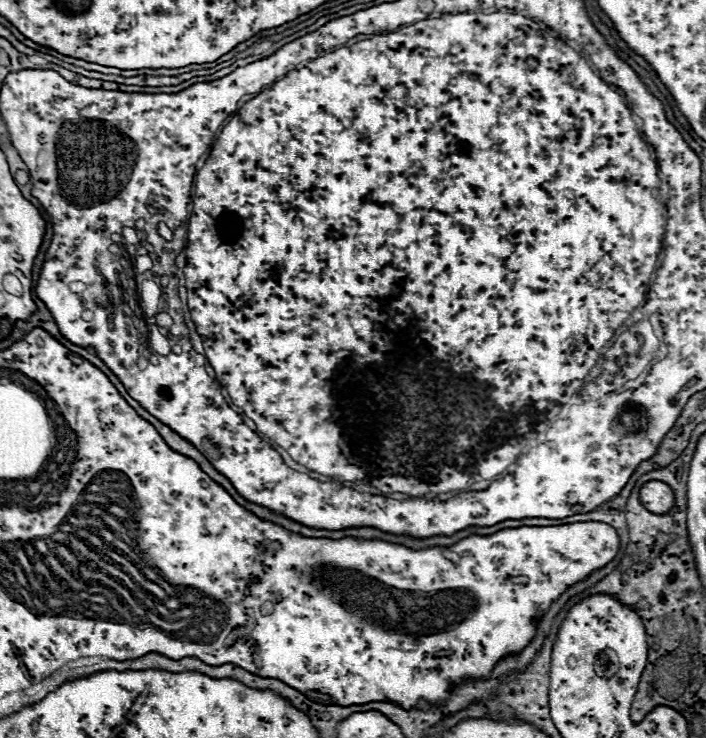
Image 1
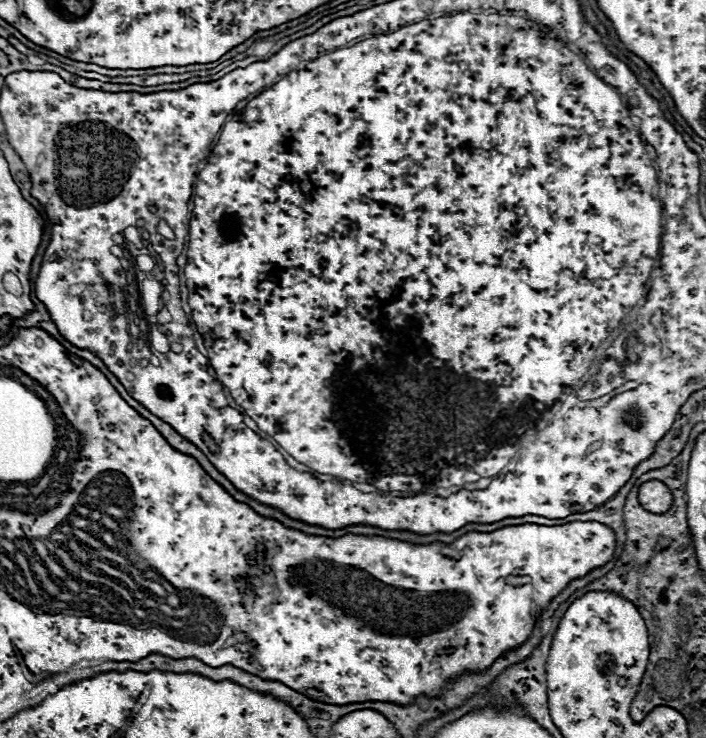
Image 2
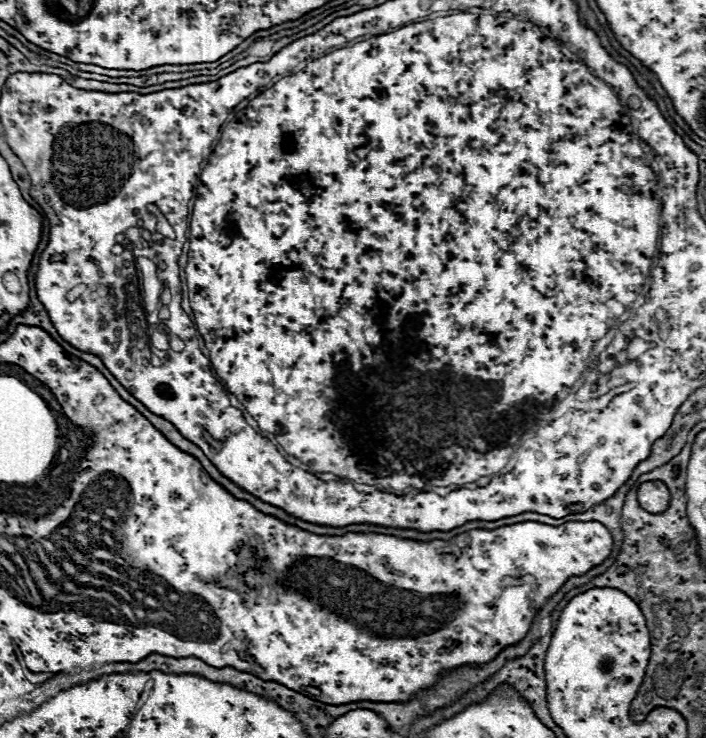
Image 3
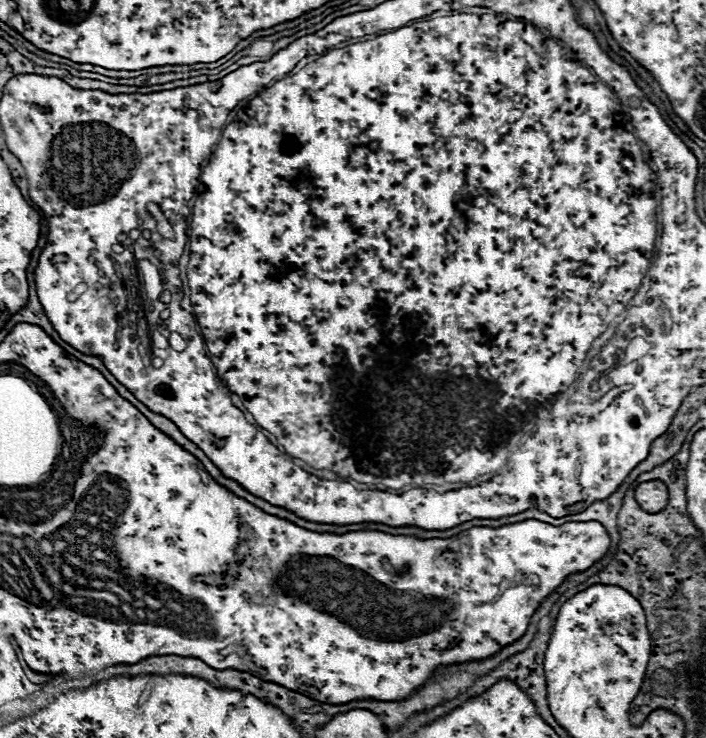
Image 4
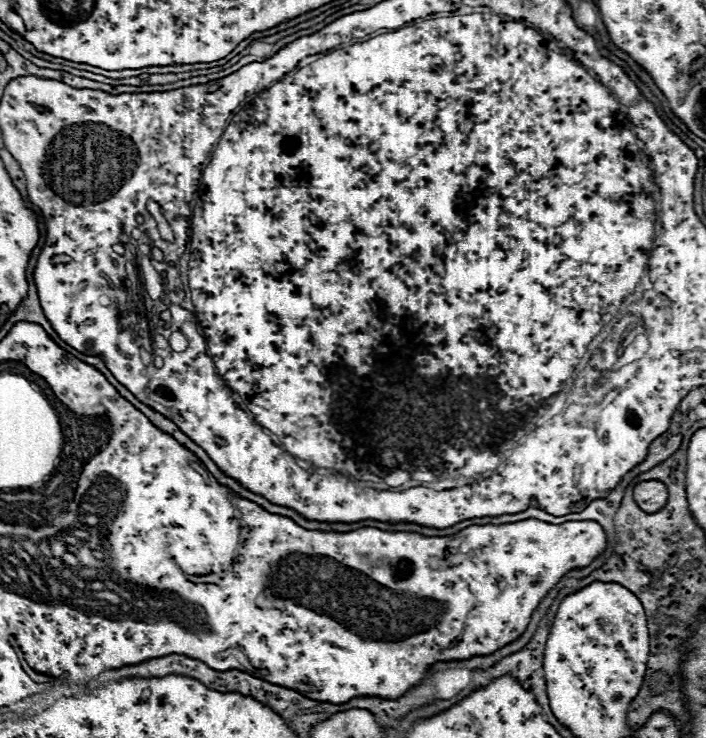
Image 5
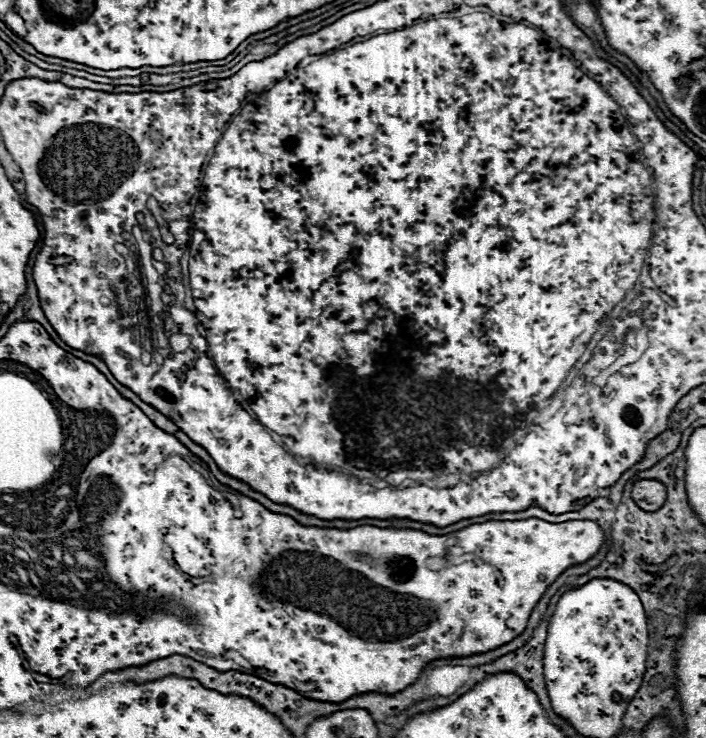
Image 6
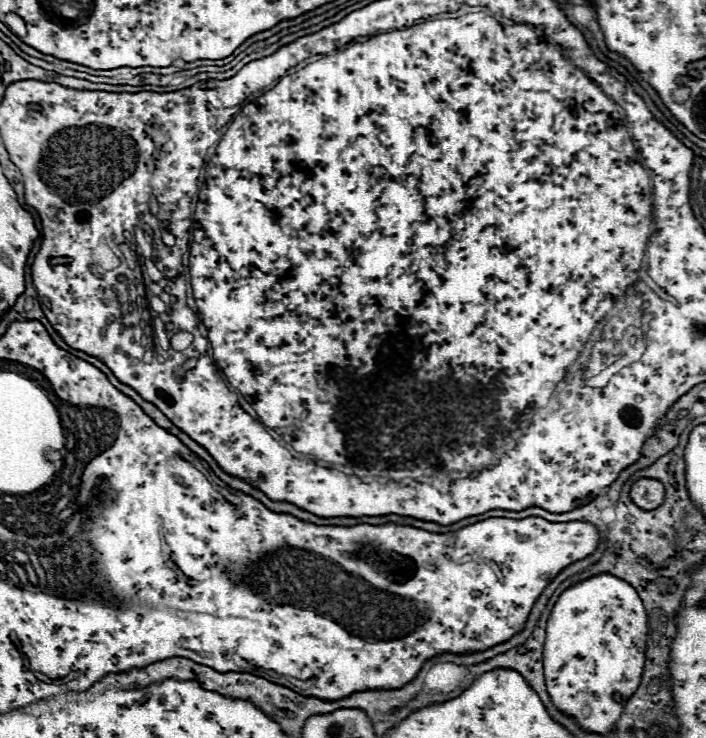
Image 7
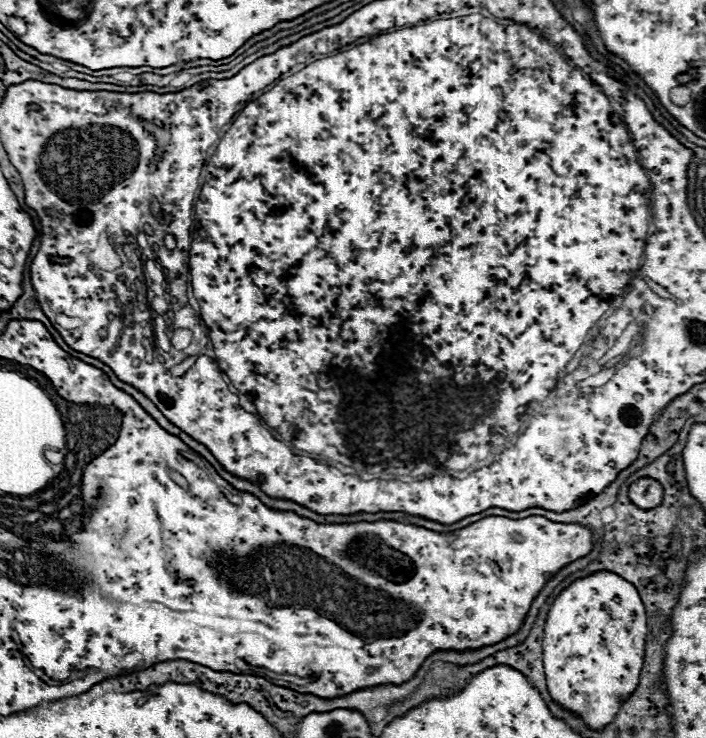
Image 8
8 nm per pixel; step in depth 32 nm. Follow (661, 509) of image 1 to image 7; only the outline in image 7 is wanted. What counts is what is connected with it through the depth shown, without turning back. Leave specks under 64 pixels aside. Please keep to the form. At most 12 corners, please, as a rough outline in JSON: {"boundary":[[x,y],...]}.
{"boundary":[[642,478],[632,484],[630,498],[642,510],[658,508],[664,486]]}

